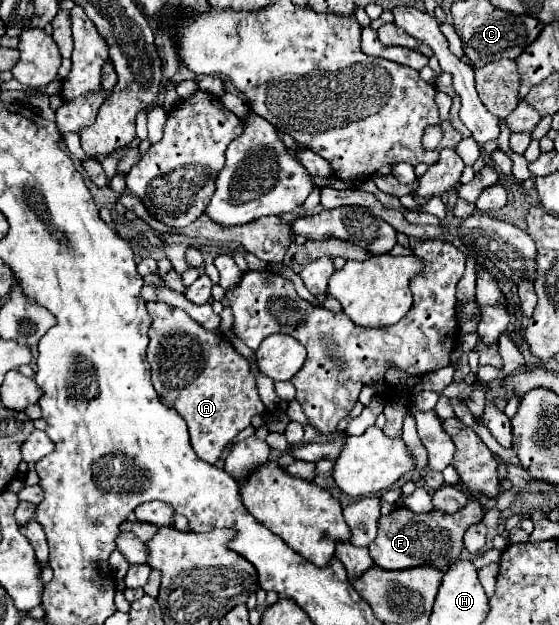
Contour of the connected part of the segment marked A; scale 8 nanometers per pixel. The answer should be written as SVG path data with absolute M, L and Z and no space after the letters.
M147 302L147 312L151 316L149 328L149 346L147 346L147 360L151 364L153 386L169 408L177 410L187 426L191 436L191 446L197 456L209 464L215 464L229 440L233 440L243 428L251 424L255 414L265 412L265 404L257 394L255 376L251 372L249 362L231 346L231 342L217 332L205 330L199 322L195 322L185 310L167 306L165 302Z

